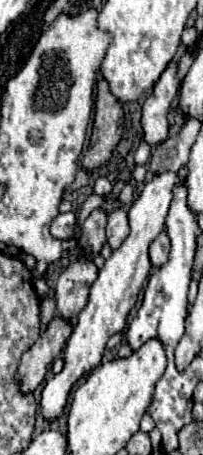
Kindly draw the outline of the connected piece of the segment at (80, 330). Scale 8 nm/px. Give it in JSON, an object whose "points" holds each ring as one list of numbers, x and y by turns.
{"points":[[162,173,158,177,152,177,144,185,144,191,140,193,140,197,130,207,130,213,128,213,130,235,126,237,122,247,116,249,110,259,106,259,104,267,98,271,98,279,90,287,88,303,80,311,78,321,74,325,74,331,68,337,66,347,64,347,64,369,60,373,52,375,52,379,48,379,46,385,42,387,40,405,42,405,42,415,44,415,46,421,52,423,64,413,64,407,68,403,68,395,72,391,72,385,82,375,86,375,88,371,92,371,94,367,100,365,108,339,114,333,124,329,126,317,128,317,130,309,134,307,134,303,138,299,138,293,140,293,140,289,142,289,142,285,144,285,144,281,148,279,148,273,150,273,148,245,164,229,164,219,168,215,168,207,170,207,170,199,172,199,172,187,178,185,178,183,180,183,178,173]]}

